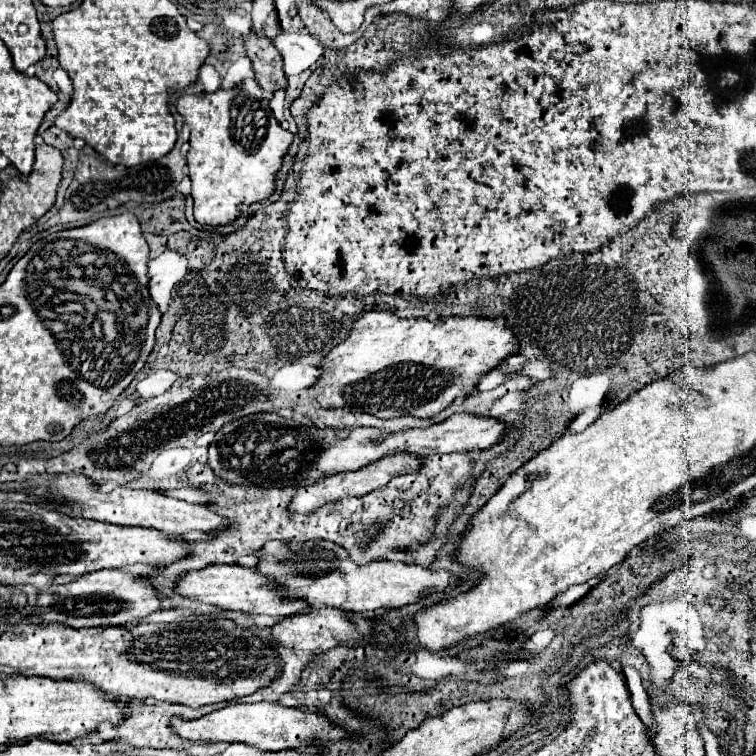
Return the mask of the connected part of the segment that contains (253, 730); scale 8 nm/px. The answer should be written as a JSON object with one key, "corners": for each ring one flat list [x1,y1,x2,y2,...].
{"corners":[[230,703,222,709,216,709,200,719,180,719,172,717,170,727,174,733,178,733,182,739,192,741,238,741,252,747,258,747,262,751,280,751,280,749,292,749,300,745,310,745,312,739,328,741,328,739,342,739,346,737,346,731,340,727,332,727,326,717,320,717,312,711,300,711,290,709,278,703]]}

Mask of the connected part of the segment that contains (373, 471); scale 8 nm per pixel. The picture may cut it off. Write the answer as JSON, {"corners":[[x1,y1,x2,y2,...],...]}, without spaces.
{"corners":[[396,453,396,455,388,455,388,457,382,457,378,459,376,463,370,463,358,471,344,471,344,473,336,473,336,475,330,475,330,477,324,477,320,481,316,481,314,485,310,487,300,487,296,497,290,501,288,505,288,511,290,513,312,513,316,511,318,507,326,505,326,503,334,503,334,501,340,501,340,499,348,499,348,497,362,497,374,489,380,489,384,487,392,477,396,475,402,475,402,473,410,473,414,469,420,467,420,459,414,457,414,455,406,455,406,453]]}

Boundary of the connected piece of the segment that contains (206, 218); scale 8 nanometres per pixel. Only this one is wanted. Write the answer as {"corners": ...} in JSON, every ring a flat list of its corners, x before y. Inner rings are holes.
{"corners":[[244,79,230,89,218,89,214,93,200,95,176,95,176,109,184,123,190,127,190,151,188,151,188,177,192,179,194,219,202,225,226,225,234,221,246,205,266,199,274,191,274,173,280,169,282,157,292,143,292,133,284,129,270,109,270,97,262,97,256,79]]}

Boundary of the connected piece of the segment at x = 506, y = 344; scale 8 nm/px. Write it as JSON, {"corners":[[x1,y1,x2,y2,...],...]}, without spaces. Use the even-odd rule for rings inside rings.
{"corners":[[370,311,354,319,346,339,332,347,330,353,322,359,322,375,312,385,312,393,322,409,354,409,376,415,378,419,392,419,400,415,434,417,454,399,470,395,478,379,516,349,518,341,506,327,504,319,494,321,482,317,446,317,426,321,398,319,386,311]]}

